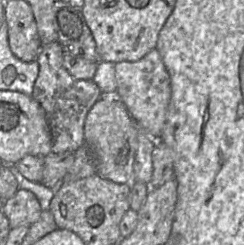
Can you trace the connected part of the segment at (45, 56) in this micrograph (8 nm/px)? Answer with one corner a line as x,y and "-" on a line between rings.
58,41
42,45
36,59
39,73
31,97
43,108
52,137
52,153
75,152
85,145
84,123
88,112
101,98
93,80
77,80
63,66
64,52

